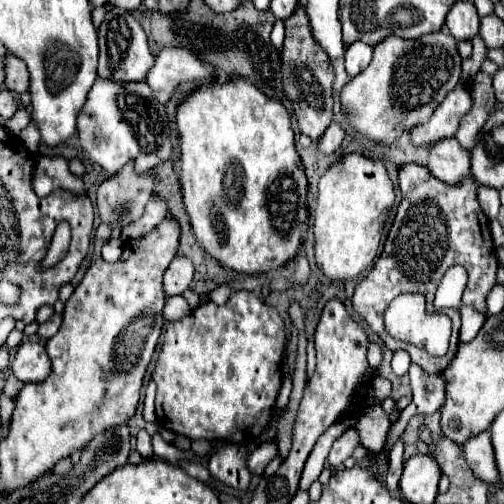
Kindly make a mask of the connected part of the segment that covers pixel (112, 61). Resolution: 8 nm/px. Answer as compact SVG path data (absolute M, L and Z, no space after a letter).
M114 7L110 13L106 13L98 29L98 45L100 45L98 77L112 79L118 83L146 81L146 73L154 65L154 55L150 53L150 47L140 23L128 11Z

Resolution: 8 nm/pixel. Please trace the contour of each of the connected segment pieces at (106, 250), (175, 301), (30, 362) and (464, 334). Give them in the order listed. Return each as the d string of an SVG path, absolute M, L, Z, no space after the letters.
M118 237L118 239L108 239L106 243L104 243L104 247L102 247L102 257L106 259L106 261L116 261L120 255L122 255L122 239Z
M168 297L164 307L164 319L166 321L178 321L190 313L190 307L184 297Z
M26 341L18 347L18 353L12 361L12 373L24 383L40 383L50 375L50 359L46 349L40 343Z
M462 305L460 307L460 313L462 313L462 329L460 329L460 341L472 341L478 331L482 329L484 321L488 319L484 313L476 311L474 307L468 307L468 305Z

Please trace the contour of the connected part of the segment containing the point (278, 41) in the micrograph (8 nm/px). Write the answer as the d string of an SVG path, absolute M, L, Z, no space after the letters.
M276 21L274 31L272 31L272 45L278 55L282 55L282 43L284 43L284 25L280 21Z

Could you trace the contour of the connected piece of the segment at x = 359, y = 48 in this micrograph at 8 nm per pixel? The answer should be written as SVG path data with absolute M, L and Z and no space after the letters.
M358 41L358 43L352 43L346 47L346 71L350 77L356 77L360 71L364 71L368 65L370 65L370 59L372 59L372 47Z

